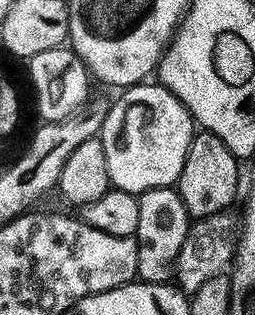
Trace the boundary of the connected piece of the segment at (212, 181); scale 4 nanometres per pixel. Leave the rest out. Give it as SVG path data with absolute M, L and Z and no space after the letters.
M201 130L194 135L188 146L183 171L175 183L175 189L192 219L206 218L234 205L239 190L239 166L239 160L216 134Z

